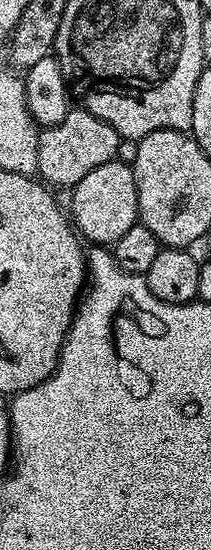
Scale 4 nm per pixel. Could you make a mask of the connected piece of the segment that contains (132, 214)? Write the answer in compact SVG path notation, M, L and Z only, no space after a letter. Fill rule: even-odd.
M121 161L99 164L99 168L87 172L87 176L79 180L79 184L71 187L73 199L70 200L68 209L71 211L72 225L86 243L93 242L89 244L97 248L112 247L119 240L119 236L127 233L127 228L136 226L139 222L133 168L128 161Z

